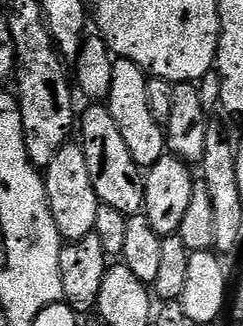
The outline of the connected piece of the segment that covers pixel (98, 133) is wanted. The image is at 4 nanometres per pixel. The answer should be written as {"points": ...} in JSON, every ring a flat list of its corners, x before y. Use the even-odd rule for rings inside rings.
{"points":[[90,103,80,113,80,144,84,151,84,159,88,159,88,175,92,175,92,187,96,187,99,202,108,207,116,207,125,217,134,217,144,209,144,177,140,167,132,159,132,151,128,151,128,143,124,143,124,135,120,135,120,127,116,127,116,119,112,119,109,104]]}

